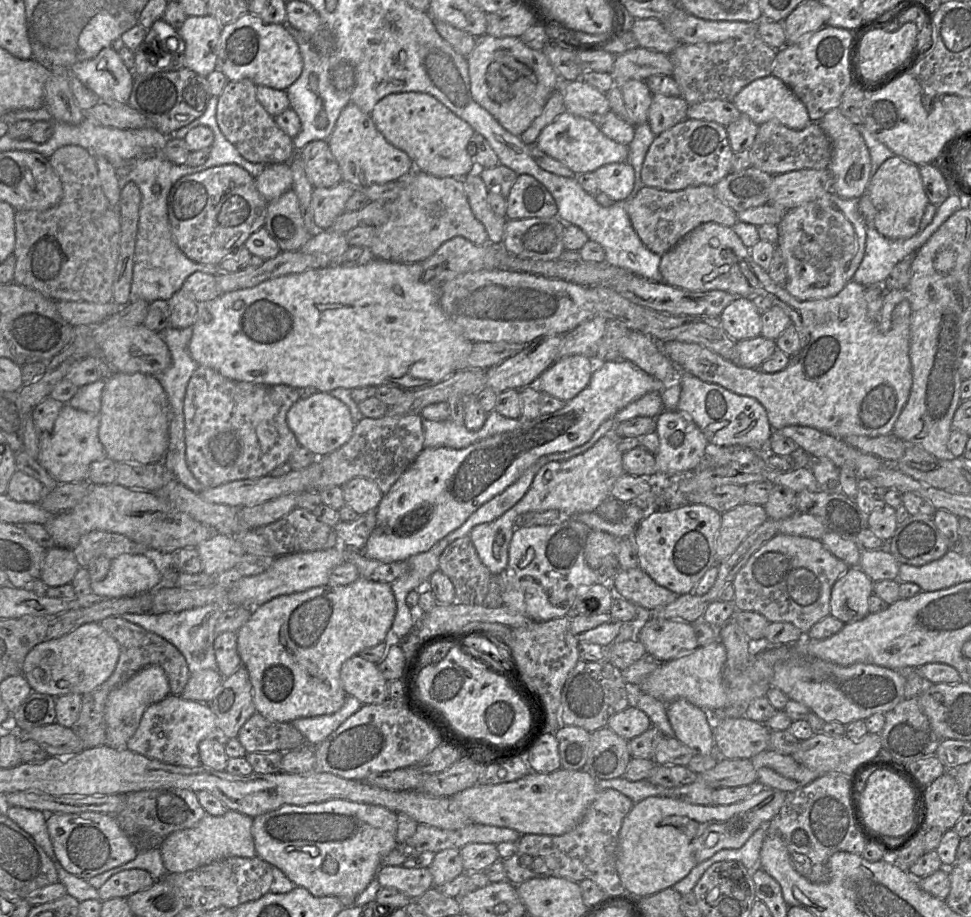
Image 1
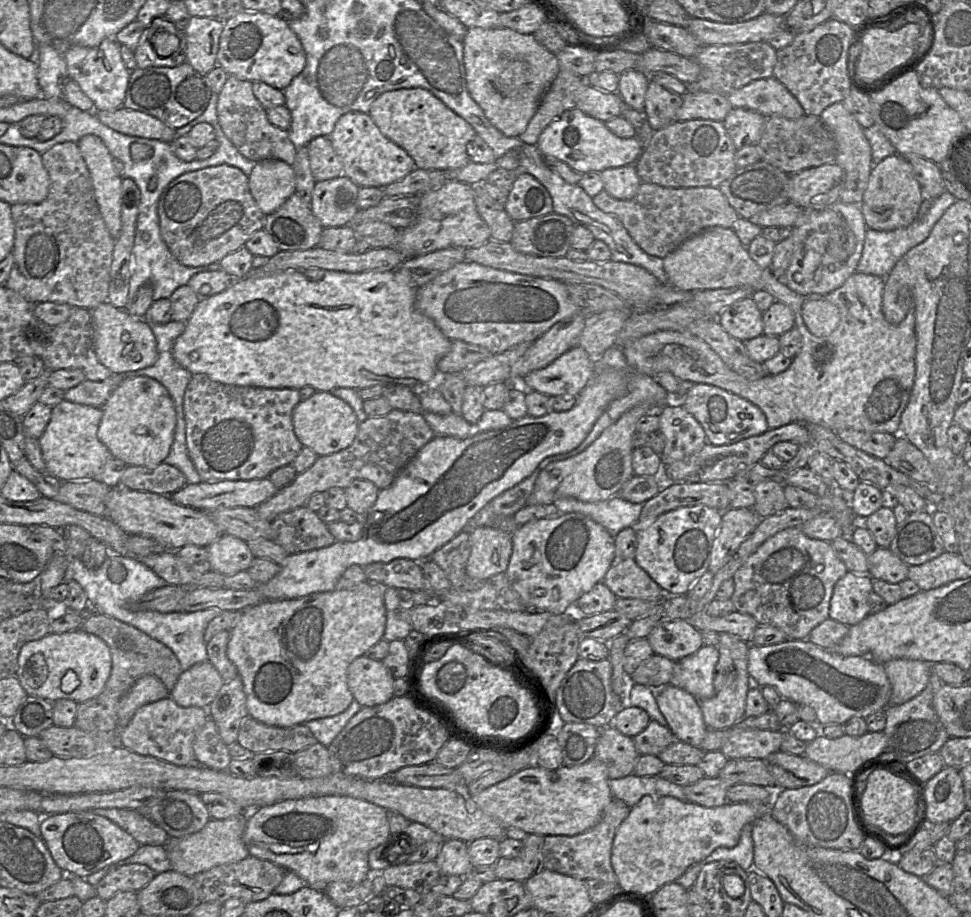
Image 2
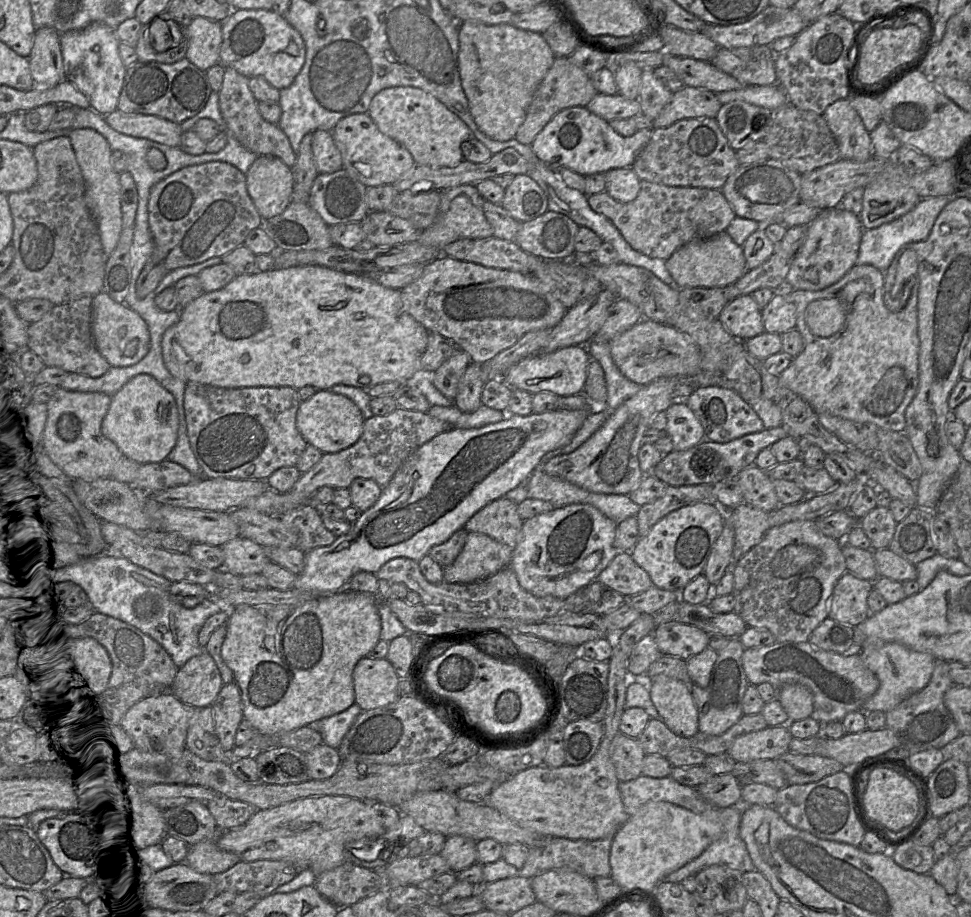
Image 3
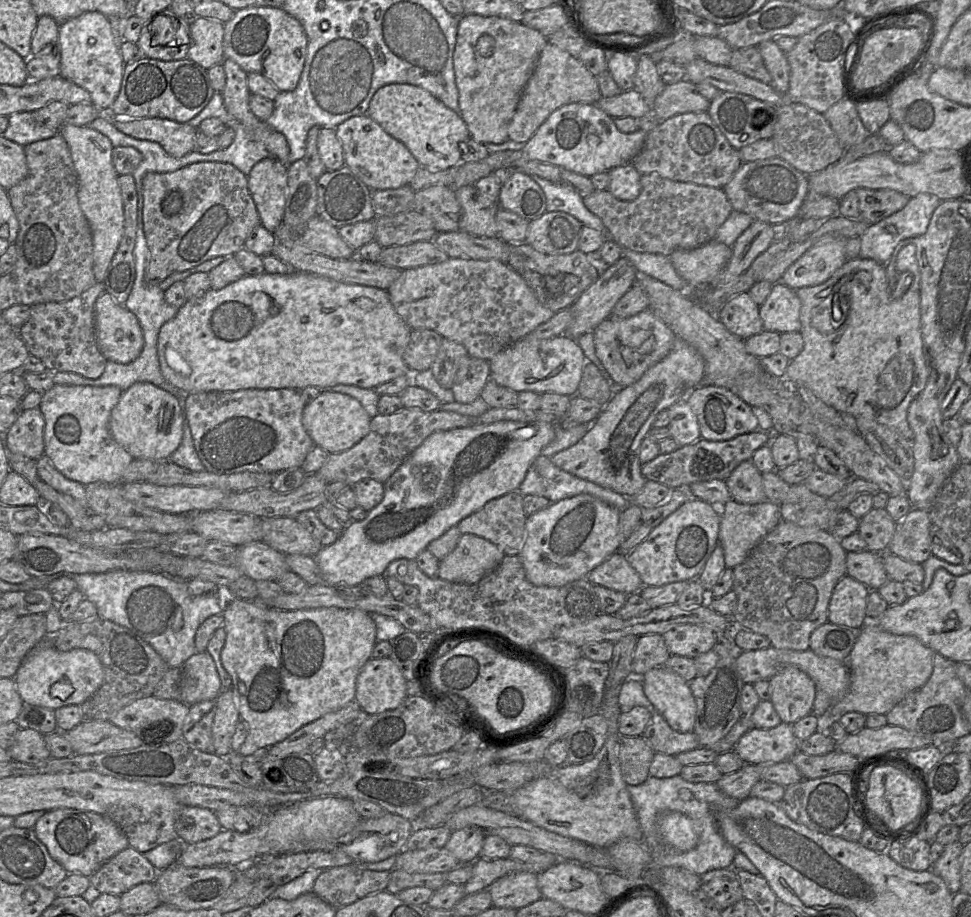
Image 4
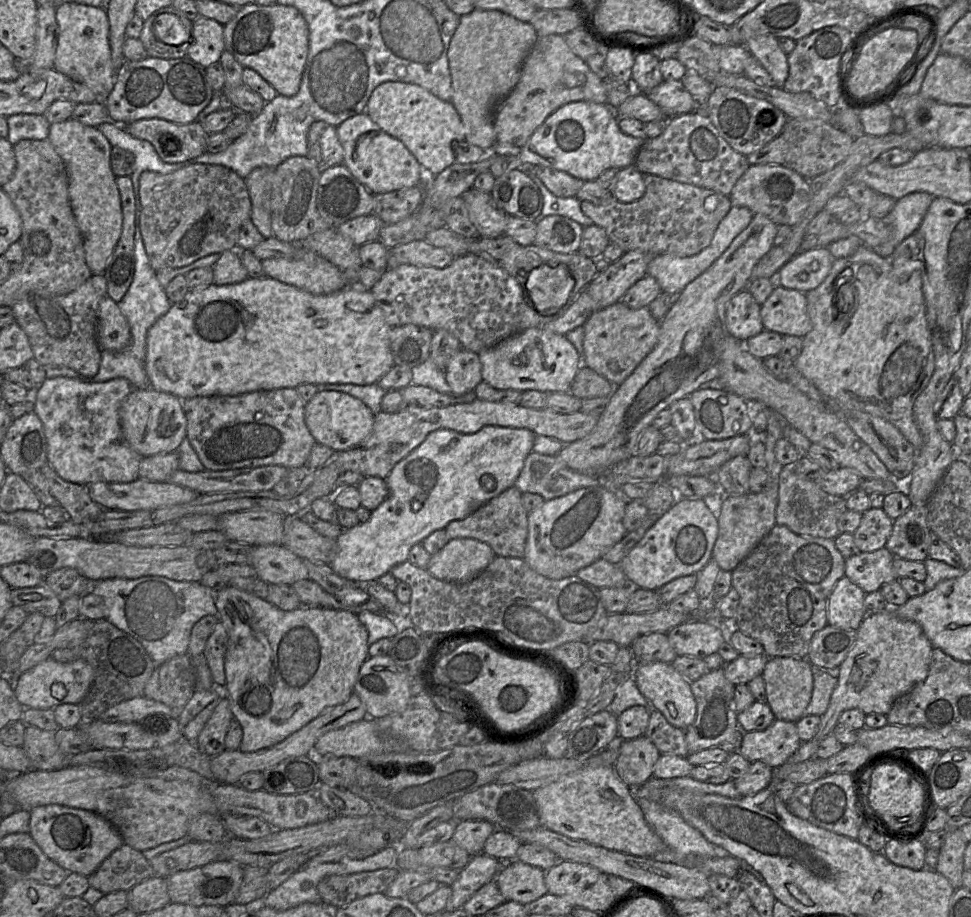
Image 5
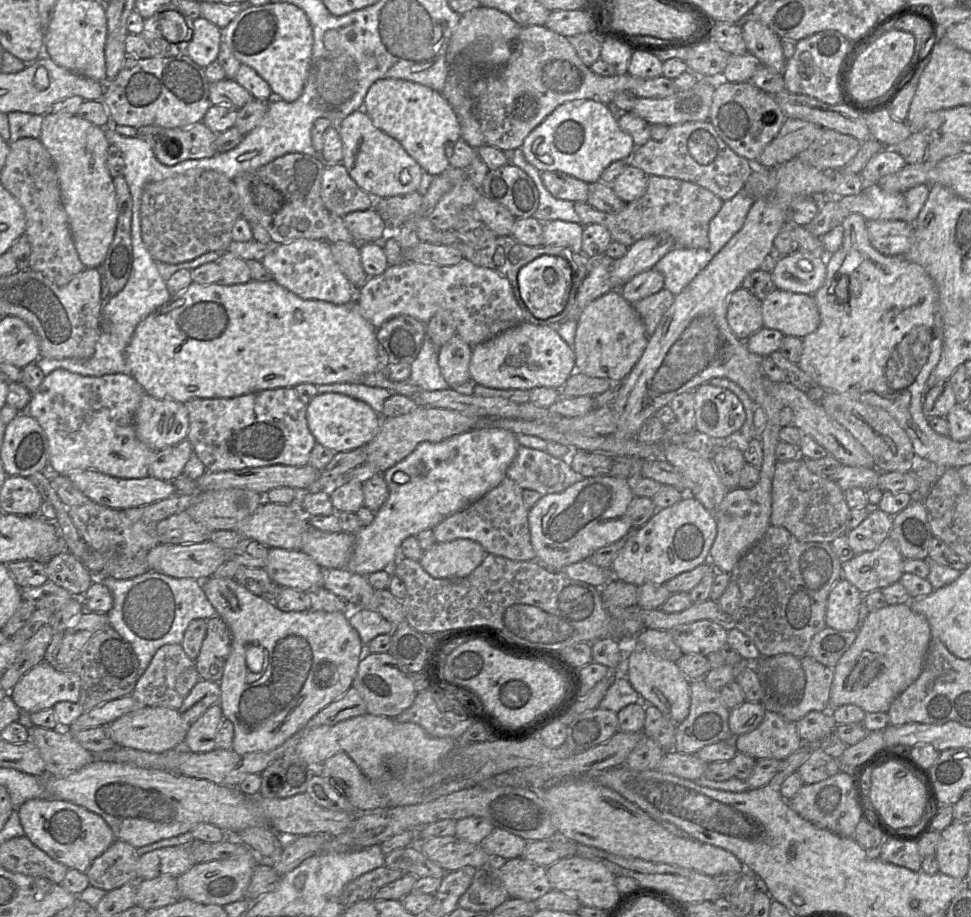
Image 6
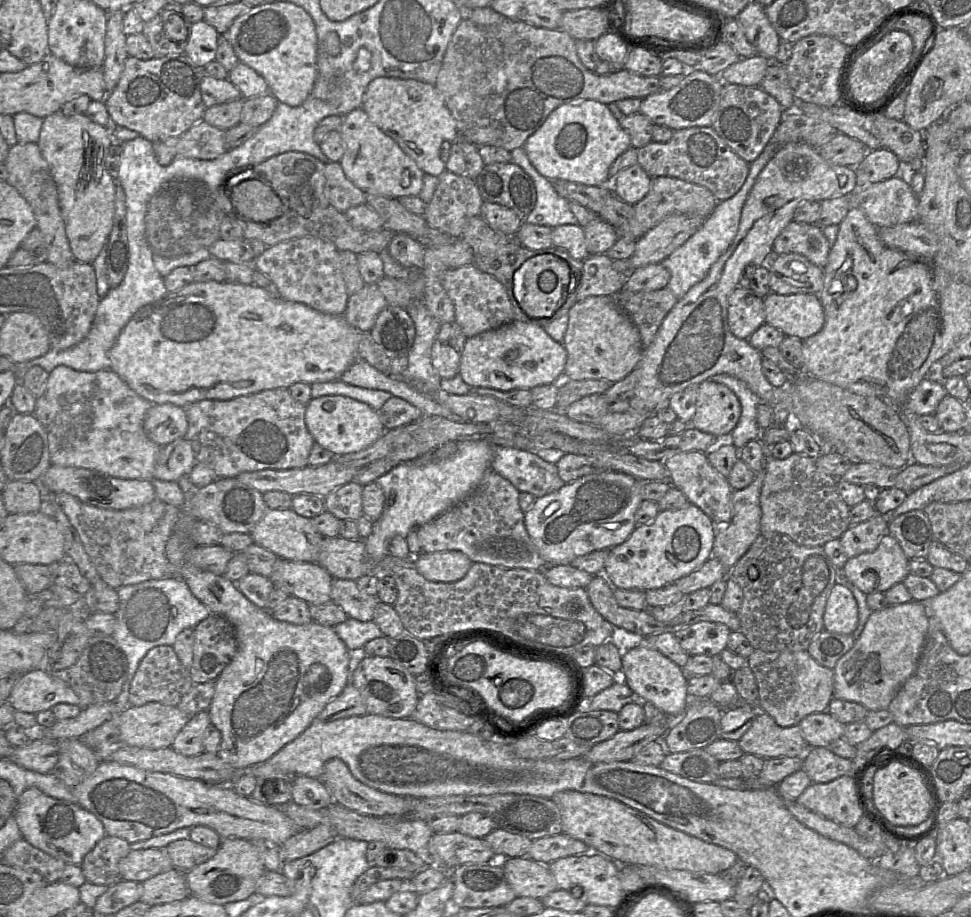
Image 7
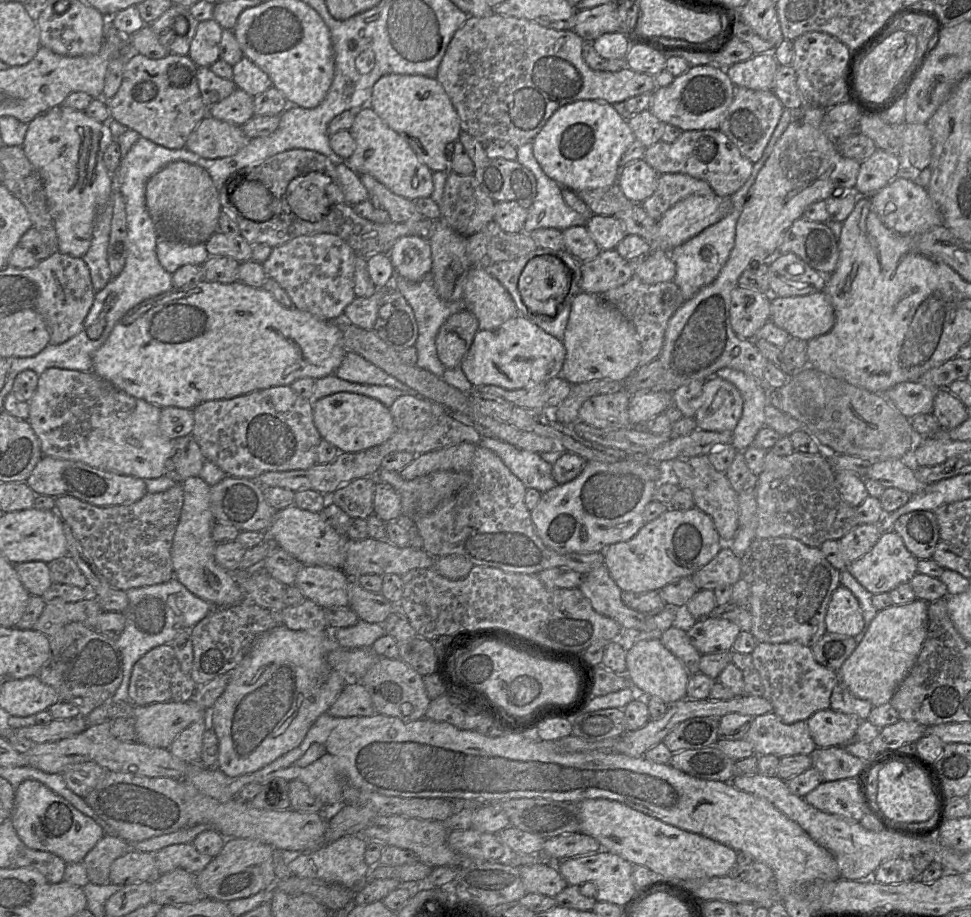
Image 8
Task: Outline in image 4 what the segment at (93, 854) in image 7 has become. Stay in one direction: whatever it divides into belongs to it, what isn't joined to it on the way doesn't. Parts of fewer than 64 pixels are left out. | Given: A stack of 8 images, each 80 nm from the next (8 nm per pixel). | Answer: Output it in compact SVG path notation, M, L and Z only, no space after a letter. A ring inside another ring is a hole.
M131 847L124 849L89 877L90 885L101 894L122 895L141 883L153 883L158 871Z

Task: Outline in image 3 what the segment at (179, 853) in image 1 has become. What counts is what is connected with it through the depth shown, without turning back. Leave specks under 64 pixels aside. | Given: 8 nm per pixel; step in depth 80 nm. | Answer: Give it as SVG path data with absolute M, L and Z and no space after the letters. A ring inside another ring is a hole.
M215 838L189 846L184 860L194 870L210 875L222 873L239 861L238 855L218 848Z

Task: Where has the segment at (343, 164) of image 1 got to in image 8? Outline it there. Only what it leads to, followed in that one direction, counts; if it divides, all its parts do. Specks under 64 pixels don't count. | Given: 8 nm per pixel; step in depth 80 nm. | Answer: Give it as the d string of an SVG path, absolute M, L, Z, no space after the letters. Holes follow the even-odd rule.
M370 106L350 110L355 110L356 115L349 129L355 141L354 152L346 160L349 167L358 175L373 176L392 193L413 202L430 197L433 172L418 159L409 143L388 127Z

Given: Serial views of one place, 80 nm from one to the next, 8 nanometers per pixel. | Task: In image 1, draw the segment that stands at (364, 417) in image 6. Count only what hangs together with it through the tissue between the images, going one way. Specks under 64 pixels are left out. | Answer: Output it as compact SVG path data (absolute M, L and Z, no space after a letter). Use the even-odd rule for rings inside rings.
M316 392L306 399L299 399L288 410L286 420L299 445L317 458L324 457L347 443L355 427L347 405L328 392Z

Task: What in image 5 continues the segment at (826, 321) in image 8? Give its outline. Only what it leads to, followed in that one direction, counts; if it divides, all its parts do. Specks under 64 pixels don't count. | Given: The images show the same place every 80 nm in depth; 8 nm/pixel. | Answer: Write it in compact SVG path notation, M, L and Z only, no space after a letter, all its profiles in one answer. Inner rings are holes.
M778 284L761 305L760 316L765 330L782 336L803 338L812 329L805 294Z

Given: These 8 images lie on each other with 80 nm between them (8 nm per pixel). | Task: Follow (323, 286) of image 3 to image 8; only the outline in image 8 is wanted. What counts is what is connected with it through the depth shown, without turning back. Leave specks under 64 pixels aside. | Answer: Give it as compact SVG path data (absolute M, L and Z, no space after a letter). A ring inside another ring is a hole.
M201 281L182 288L172 288L168 292L142 302L128 312L114 326L105 343L95 352L92 372L128 395L145 400L160 408L194 409L210 400L232 399L271 387L291 385L301 378L310 377L317 380L333 375L341 365L346 353L340 330L334 321L320 319L308 312L298 310L294 306L285 307L263 288L251 287L239 281L233 283Z

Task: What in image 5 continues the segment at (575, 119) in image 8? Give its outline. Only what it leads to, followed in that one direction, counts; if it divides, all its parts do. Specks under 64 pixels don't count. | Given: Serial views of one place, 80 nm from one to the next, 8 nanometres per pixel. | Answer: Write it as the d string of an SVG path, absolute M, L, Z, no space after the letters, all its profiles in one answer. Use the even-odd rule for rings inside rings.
M588 101L567 103L533 132L517 158L513 158L516 161L513 167L549 167L583 181L595 181L610 168L622 169L633 165L644 140L624 134L617 122L618 116L607 104Z

